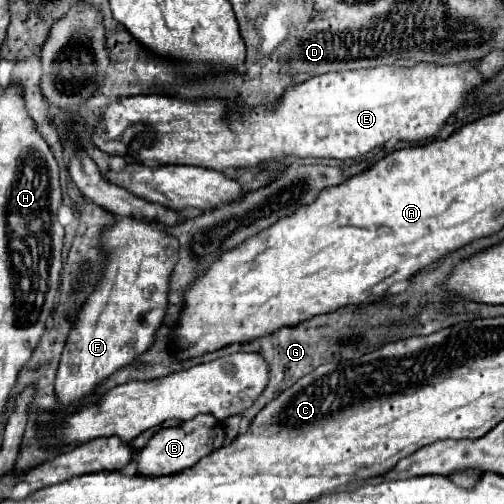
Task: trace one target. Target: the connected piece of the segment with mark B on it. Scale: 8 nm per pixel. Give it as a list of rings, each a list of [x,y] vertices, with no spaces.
[[[197,416],[189,422],[183,422],[177,428],[161,428],[147,446],[137,456],[137,472],[145,472],[145,476],[169,476],[173,472],[181,472],[197,464],[197,460],[205,458],[209,452],[215,452],[225,444],[225,434],[217,418],[213,416]]]

